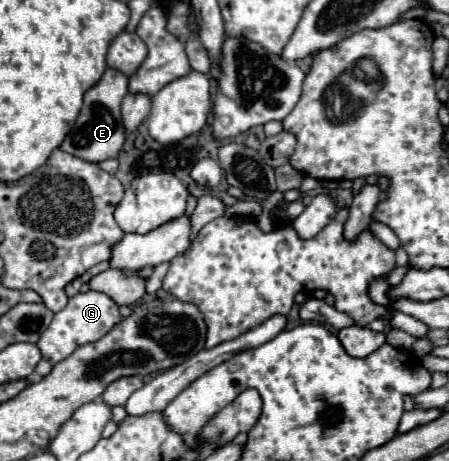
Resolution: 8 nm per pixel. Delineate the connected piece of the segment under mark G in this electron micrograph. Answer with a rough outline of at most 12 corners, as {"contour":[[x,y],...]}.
{"contour":[[99,291],[77,293],[55,313],[37,347],[39,377],[79,345],[107,335],[117,303]]}

